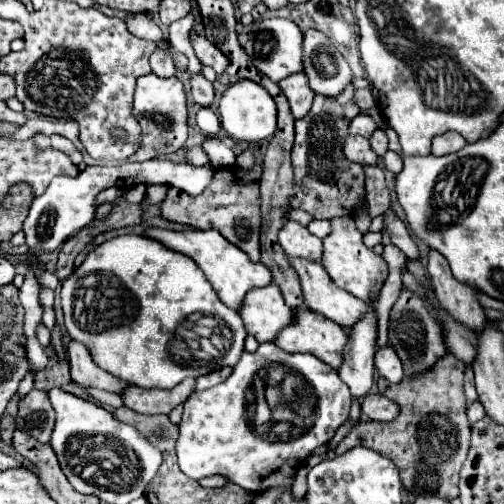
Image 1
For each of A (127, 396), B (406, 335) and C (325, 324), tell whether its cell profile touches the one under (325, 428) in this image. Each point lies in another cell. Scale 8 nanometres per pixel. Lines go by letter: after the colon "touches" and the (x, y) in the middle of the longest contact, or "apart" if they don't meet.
A: touches (189, 396)
B: apart
C: touches (305, 353)

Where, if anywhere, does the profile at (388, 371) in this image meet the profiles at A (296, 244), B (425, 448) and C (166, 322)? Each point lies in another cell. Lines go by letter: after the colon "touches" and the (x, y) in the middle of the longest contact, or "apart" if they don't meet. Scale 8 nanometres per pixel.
A: apart
B: touches (389, 380)
C: apart

